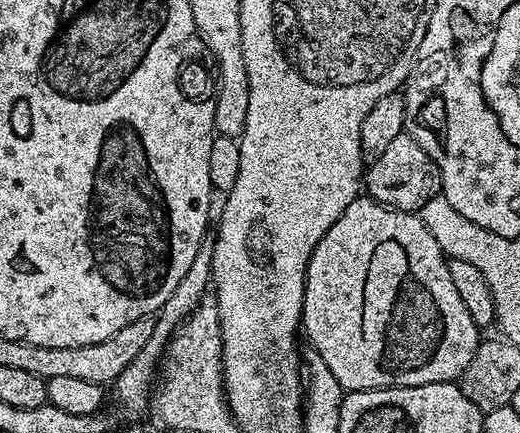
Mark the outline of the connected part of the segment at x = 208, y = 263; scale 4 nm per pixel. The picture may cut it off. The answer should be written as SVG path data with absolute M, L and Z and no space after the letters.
M206 232L199 244L199 252L195 252L195 260L191 260L191 268L187 268L187 276L183 276L183 280L179 280L179 288L175 288L175 292L171 292L171 296L162 304L156 315L155 332L151 336L151 340L147 340L147 348L143 348L143 352L139 352L139 356L135 356L133 363L117 377L115 383L116 389L118 388L117 394L127 405L137 406L144 400L145 393L149 390L149 381L153 378L153 369L156 366L158 369L159 359L162 357L169 339L173 337L181 323L197 309L201 299L206 297L213 277L213 240L214 235Z

